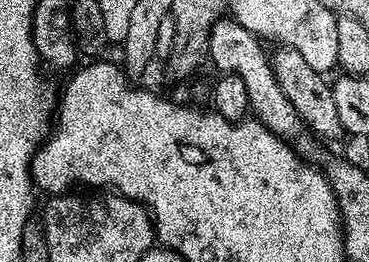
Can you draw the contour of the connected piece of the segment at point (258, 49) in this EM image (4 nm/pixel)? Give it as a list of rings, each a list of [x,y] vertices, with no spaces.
[[[220,19],[216,21],[209,35],[209,61],[216,65],[223,75],[230,75],[241,79],[245,83],[245,91],[249,91],[250,112],[254,120],[260,121],[269,131],[273,131],[284,141],[294,142],[299,132],[304,132],[303,120],[293,109],[293,103],[285,97],[285,91],[277,83],[271,70],[268,50],[263,50],[264,42],[250,33],[241,23],[233,19]]]

